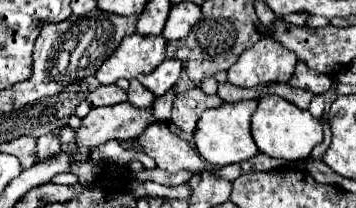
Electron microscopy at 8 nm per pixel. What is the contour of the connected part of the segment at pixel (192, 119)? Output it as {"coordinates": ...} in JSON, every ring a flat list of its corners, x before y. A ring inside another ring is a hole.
{"coordinates":[[200,88,186,90,182,94,176,94,172,104,172,122,186,134,192,134,196,128,196,122,200,114,208,108,216,108,222,104,222,98,208,96]]}

